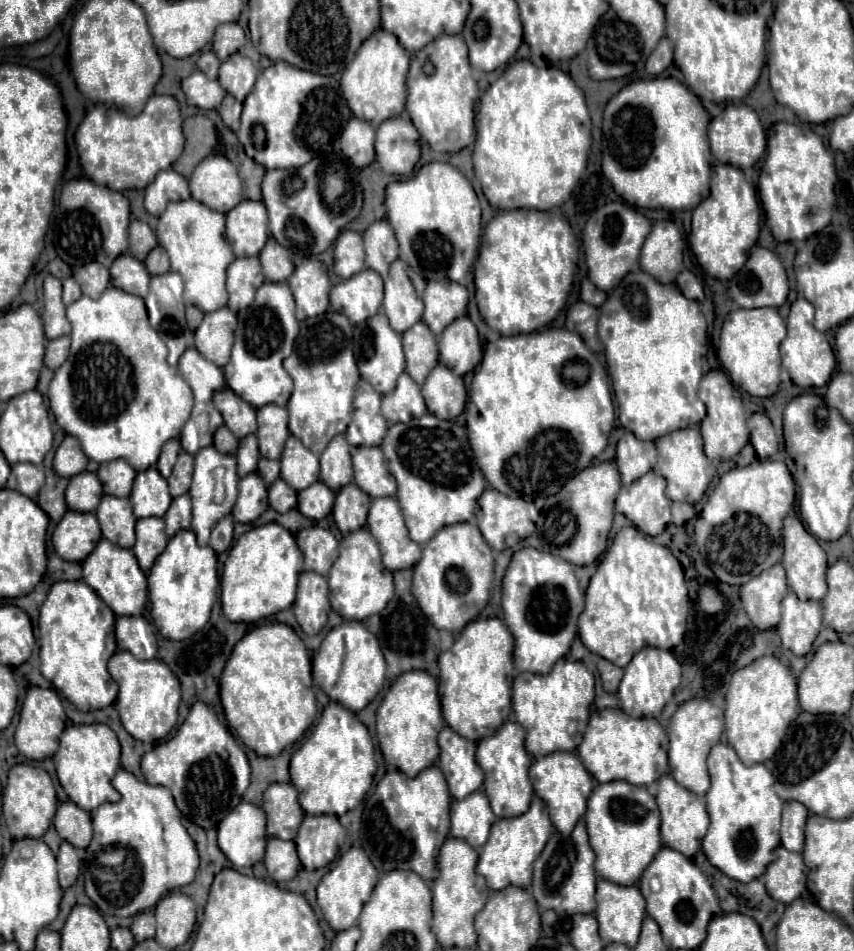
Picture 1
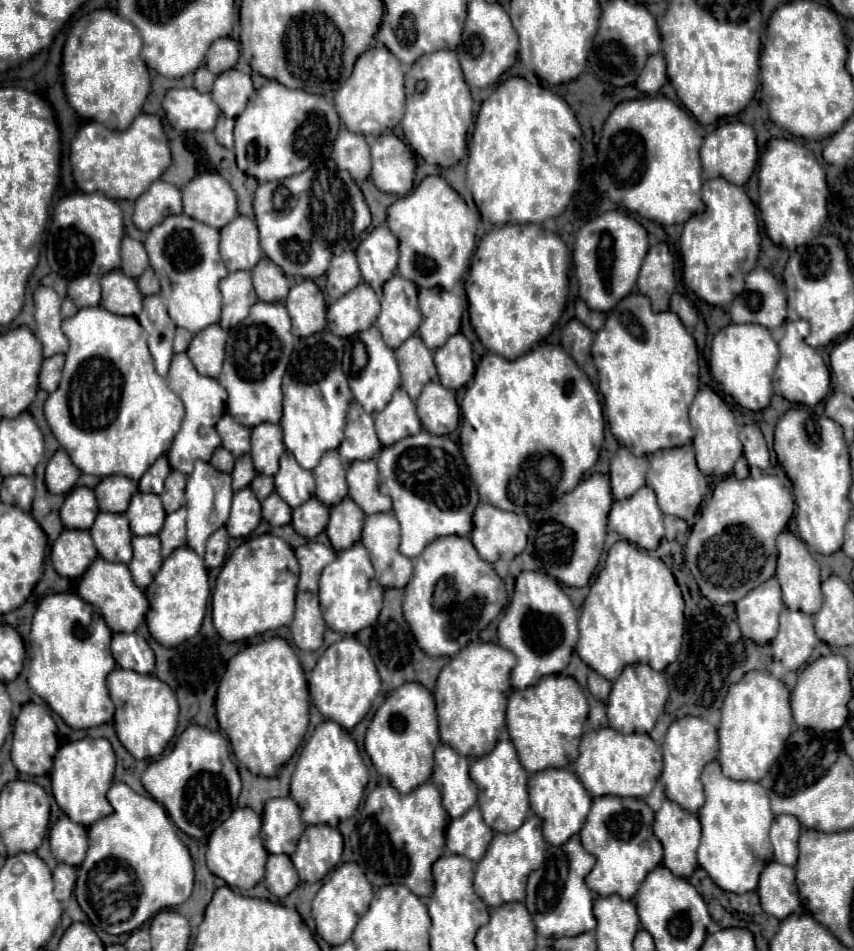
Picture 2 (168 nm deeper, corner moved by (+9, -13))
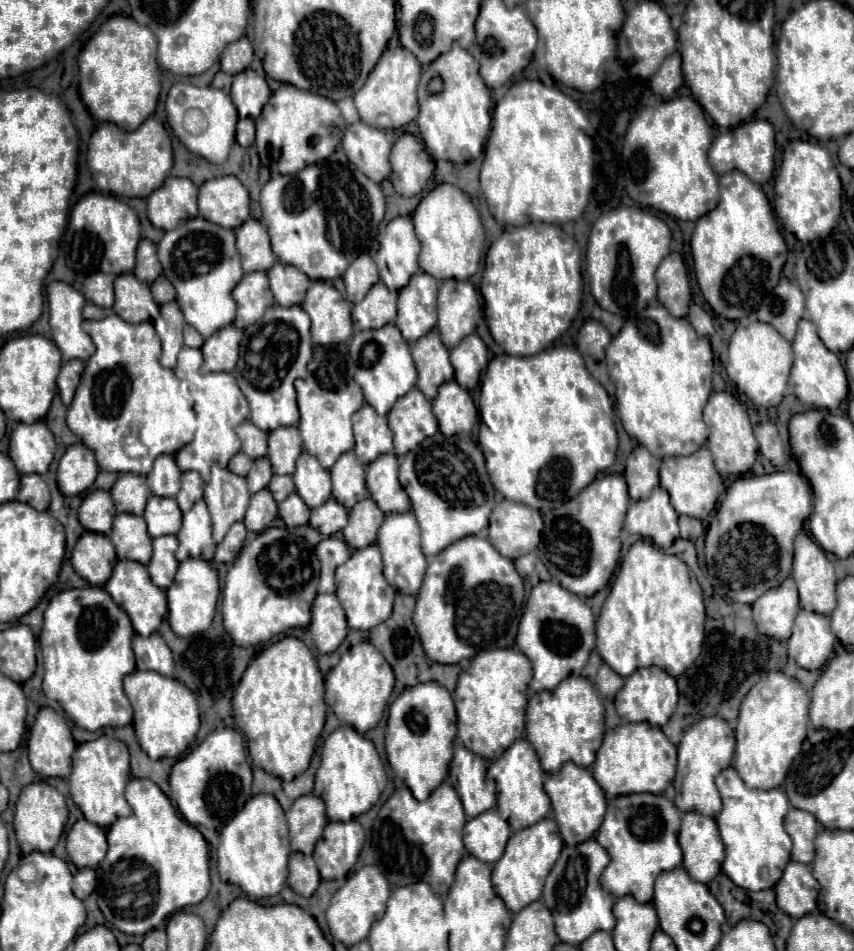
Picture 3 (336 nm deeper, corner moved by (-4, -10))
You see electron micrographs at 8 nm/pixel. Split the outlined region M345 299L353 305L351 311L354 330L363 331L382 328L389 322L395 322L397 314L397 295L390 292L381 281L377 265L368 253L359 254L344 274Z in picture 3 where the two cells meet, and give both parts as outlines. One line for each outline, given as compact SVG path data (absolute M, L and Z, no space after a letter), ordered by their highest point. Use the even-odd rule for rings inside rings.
M368 253L359 254L344 274L344 295L349 303L362 301L369 288L381 281L377 265Z
M382 281L373 284L363 300L353 304L351 311L356 331L382 328L389 322L395 322L396 314L397 295L390 292Z

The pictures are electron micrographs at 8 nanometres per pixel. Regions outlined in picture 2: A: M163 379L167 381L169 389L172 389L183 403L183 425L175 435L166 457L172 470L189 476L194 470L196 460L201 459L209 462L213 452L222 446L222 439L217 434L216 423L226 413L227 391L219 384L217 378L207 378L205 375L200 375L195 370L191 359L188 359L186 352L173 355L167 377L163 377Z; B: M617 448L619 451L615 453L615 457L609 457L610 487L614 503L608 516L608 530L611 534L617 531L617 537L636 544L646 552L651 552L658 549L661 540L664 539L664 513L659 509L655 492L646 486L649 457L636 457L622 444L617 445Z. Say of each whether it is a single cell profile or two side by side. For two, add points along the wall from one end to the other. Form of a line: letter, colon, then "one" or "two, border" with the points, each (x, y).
A: one
B: two, border (645, 486), (641, 486), (631, 496), (614, 500)

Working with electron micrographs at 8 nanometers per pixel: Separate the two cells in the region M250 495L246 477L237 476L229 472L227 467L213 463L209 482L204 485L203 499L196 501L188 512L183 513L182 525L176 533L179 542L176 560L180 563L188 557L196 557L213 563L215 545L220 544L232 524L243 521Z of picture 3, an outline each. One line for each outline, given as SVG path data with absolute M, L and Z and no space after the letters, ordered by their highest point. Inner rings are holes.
M218 463L212 464L203 500L212 523L213 544L220 544L232 524L243 521L250 495L246 477L237 476Z
M200 499L188 512L183 513L180 530L176 533L179 542L175 558L180 561L196 557L213 563L215 544L212 540L212 523L205 500Z

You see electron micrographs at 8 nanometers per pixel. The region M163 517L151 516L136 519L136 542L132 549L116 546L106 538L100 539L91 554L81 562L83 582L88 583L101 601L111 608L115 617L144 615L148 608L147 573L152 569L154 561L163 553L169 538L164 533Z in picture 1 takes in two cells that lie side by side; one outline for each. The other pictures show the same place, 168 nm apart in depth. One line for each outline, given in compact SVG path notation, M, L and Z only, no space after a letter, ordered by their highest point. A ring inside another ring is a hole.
M151 516L136 519L136 542L131 550L144 573L148 573L148 570L152 569L154 561L166 548L169 538L164 530L163 517Z
M106 538L100 539L91 554L81 562L83 582L88 583L101 601L111 608L115 617L144 615L148 608L147 573L144 573L136 561L131 549L116 546Z

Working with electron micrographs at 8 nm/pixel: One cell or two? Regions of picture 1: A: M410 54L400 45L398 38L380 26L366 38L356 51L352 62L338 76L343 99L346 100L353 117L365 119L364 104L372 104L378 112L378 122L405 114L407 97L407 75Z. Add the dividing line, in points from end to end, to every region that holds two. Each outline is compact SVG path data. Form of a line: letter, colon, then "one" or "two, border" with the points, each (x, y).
A: one

